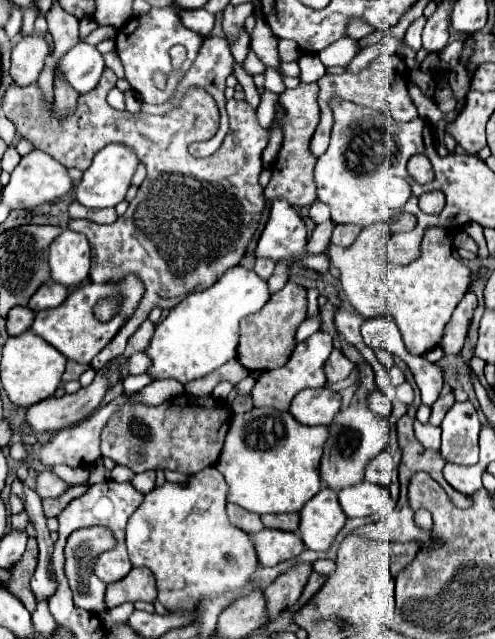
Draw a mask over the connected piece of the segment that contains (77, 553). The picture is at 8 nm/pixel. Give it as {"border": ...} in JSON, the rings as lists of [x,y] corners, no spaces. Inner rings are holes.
{"border":[[[94,526],[94,528],[82,528],[78,532],[74,532],[70,538],[68,538],[68,544],[66,544],[66,576],[68,576],[68,582],[70,582],[70,588],[74,592],[74,604],[78,608],[84,608],[92,614],[102,614],[106,612],[106,604],[104,604],[104,594],[106,594],[106,584],[94,574],[94,560],[98,554],[110,550],[114,546],[114,538],[112,534],[102,528],[102,526]]]}

